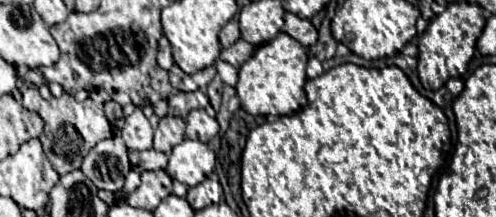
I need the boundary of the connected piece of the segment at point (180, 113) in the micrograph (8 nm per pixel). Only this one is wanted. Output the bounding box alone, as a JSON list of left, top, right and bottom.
[169,90,209,119]

